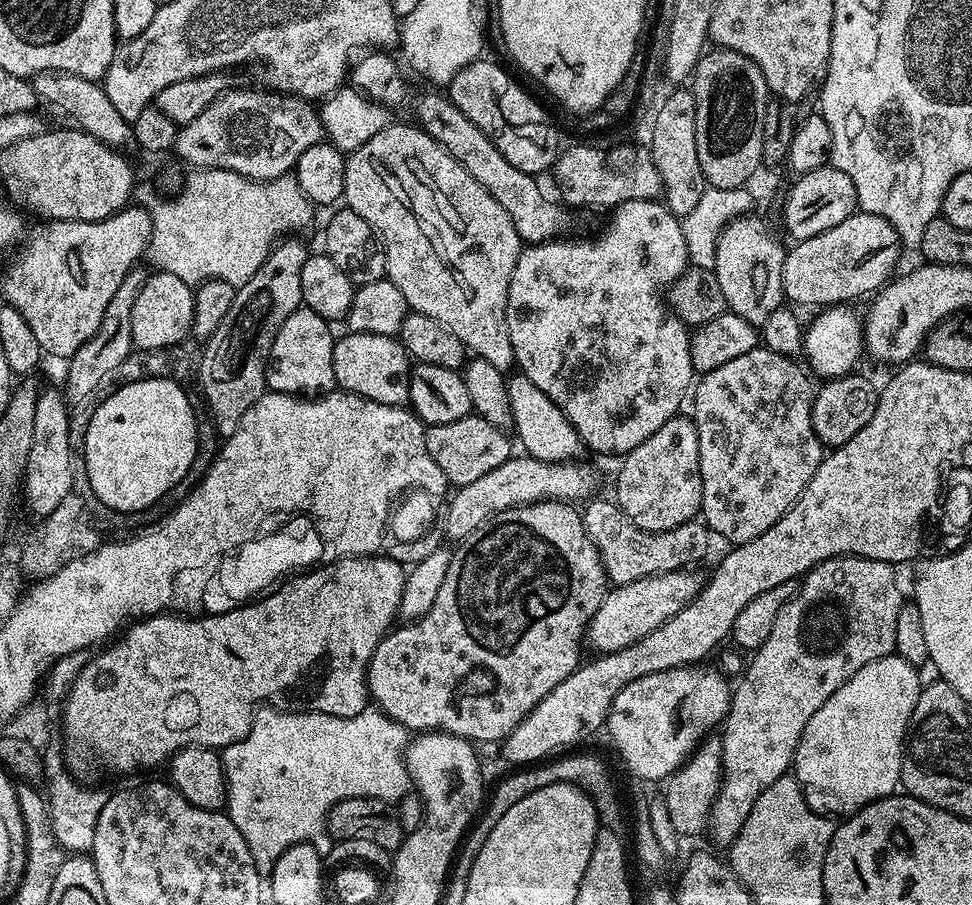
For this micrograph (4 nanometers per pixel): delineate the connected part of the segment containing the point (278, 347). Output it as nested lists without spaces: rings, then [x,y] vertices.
[[[303,306],[296,308],[294,314],[282,322],[268,355],[266,384],[271,391],[284,392],[287,396],[319,398],[337,387],[332,361],[334,335],[328,328],[331,328],[329,321]]]

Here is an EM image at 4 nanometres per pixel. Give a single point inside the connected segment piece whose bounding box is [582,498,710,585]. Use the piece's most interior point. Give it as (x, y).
(628, 552)

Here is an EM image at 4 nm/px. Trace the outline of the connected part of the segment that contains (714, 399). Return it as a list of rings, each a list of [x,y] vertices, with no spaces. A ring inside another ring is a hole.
[[[758,346],[750,350],[750,354],[741,354],[738,358],[733,358],[731,362],[718,366],[718,370],[703,373],[695,381],[694,391],[690,396],[690,404],[692,400],[690,415],[698,430],[698,462],[702,470],[702,502],[700,503],[702,520],[715,535],[717,532],[722,539],[729,540],[729,545],[745,544],[750,542],[750,538],[758,538],[758,534],[766,534],[766,530],[770,530],[770,526],[774,526],[774,522],[778,522],[778,518],[782,518],[782,514],[786,514],[794,506],[802,490],[806,490],[810,478],[814,478],[814,470],[818,470],[818,466],[824,461],[826,448],[821,444],[818,434],[814,434],[812,421],[814,384],[808,381],[809,373],[803,367],[800,369],[795,363],[797,361],[793,357],[775,353],[774,350],[765,346]]]

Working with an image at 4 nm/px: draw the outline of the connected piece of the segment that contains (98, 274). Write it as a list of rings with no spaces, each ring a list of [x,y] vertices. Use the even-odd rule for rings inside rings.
[[[132,207],[94,222],[48,220],[11,257],[12,265],[4,272],[3,299],[26,318],[41,353],[72,356],[102,326],[110,298],[152,239],[151,211]]]

